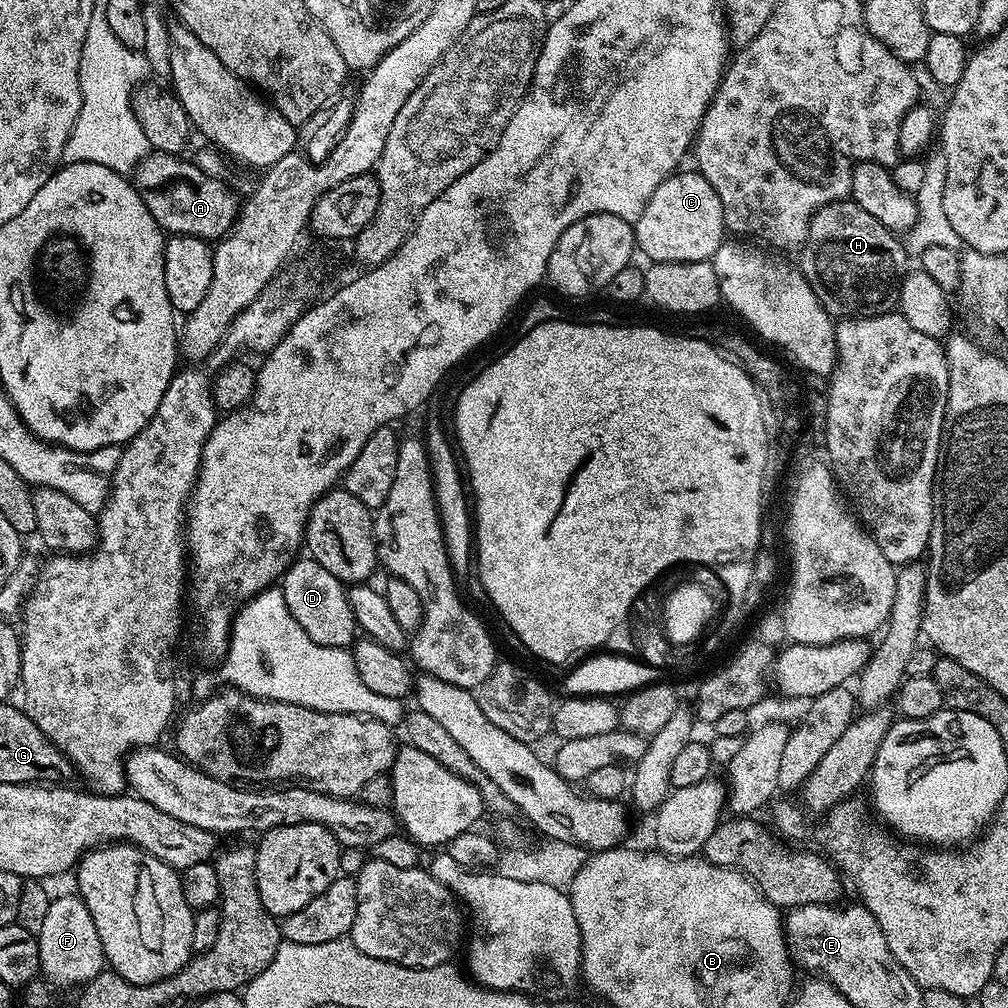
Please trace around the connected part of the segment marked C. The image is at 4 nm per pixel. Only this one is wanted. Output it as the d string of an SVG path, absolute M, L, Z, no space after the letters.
M677 171L667 176L654 190L642 218L635 222L636 247L657 264L685 264L686 262L711 261L720 244L726 240L724 211L714 186L706 182L699 171Z

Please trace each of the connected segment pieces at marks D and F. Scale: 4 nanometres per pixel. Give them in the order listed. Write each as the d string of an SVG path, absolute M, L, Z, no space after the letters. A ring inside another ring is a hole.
M297 558L284 571L282 587L290 614L318 646L351 649L358 639L358 625L348 601L348 588L326 566L311 558Z
M71 895L50 901L38 927L43 979L49 985L57 984L60 988L68 988L71 984L83 986L106 968L102 942L98 938L98 930L94 930L94 918L90 918L90 910L86 910L79 895Z

